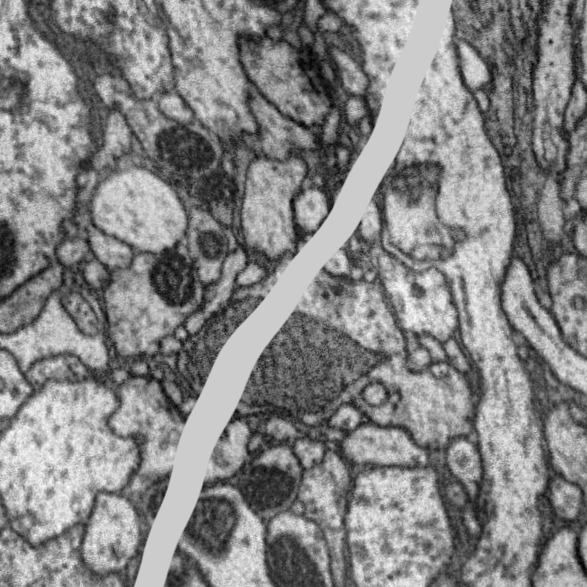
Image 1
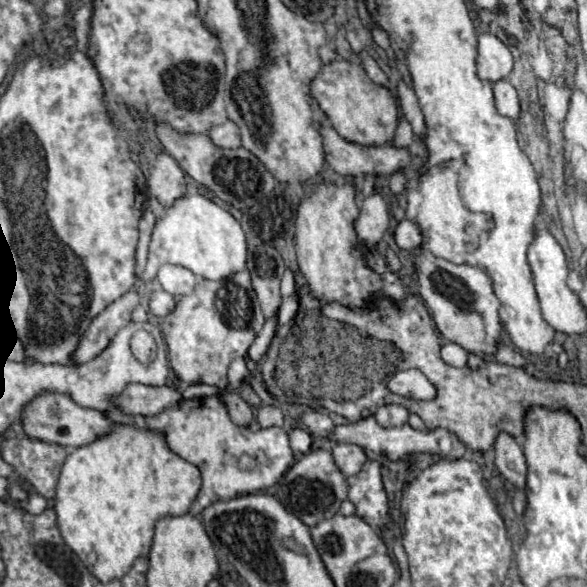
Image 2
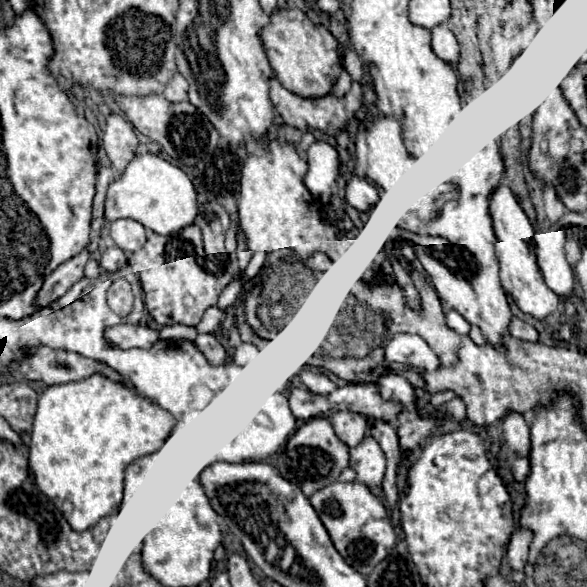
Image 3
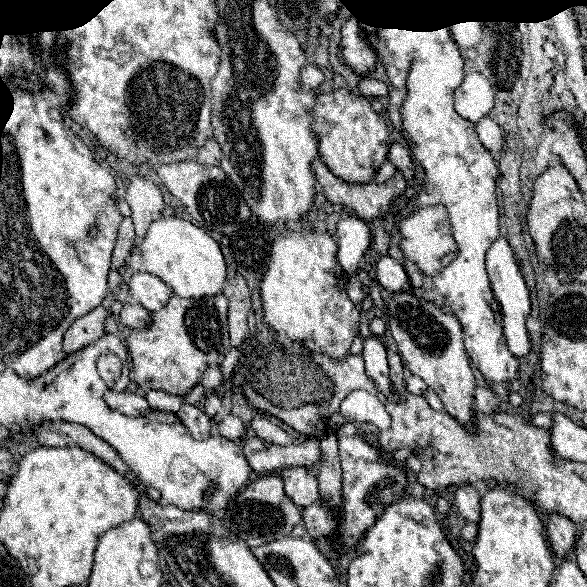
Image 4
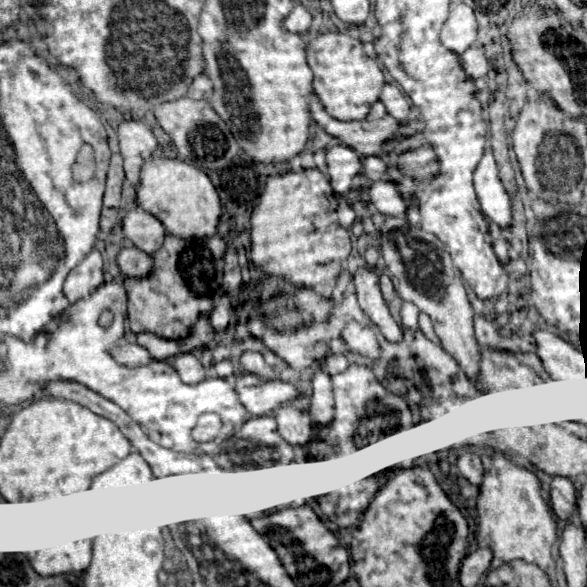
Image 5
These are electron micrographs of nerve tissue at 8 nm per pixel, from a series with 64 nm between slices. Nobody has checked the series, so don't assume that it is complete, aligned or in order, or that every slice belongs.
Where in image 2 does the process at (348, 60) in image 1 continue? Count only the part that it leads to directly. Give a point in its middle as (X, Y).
(409, 103)

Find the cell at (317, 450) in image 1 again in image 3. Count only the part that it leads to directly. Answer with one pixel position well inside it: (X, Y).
(350, 426)

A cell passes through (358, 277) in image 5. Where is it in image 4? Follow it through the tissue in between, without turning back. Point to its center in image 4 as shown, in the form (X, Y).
(375, 354)

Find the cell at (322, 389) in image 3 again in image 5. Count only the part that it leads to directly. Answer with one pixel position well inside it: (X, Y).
(253, 363)

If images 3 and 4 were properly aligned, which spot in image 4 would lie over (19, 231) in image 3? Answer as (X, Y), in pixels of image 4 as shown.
(33, 276)

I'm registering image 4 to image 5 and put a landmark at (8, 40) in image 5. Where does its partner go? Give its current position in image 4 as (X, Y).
(21, 102)

